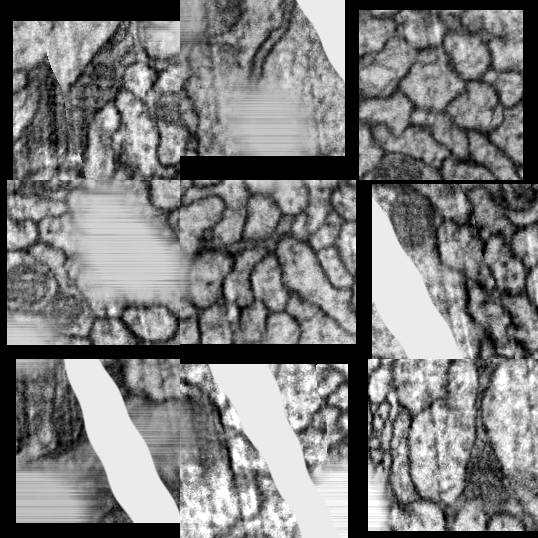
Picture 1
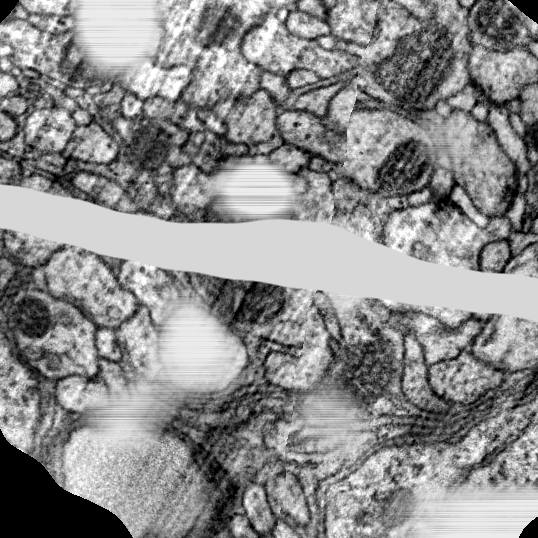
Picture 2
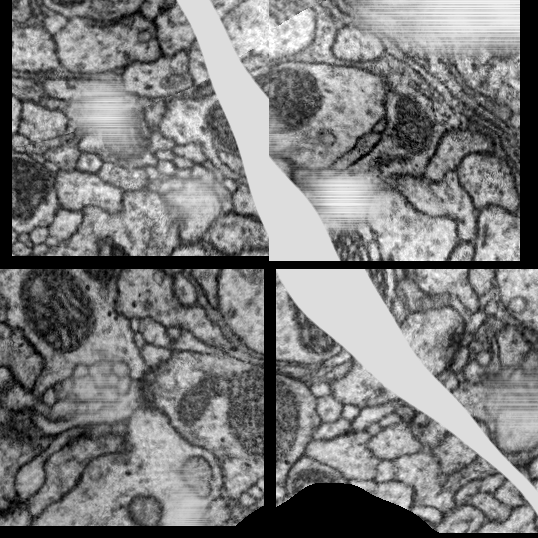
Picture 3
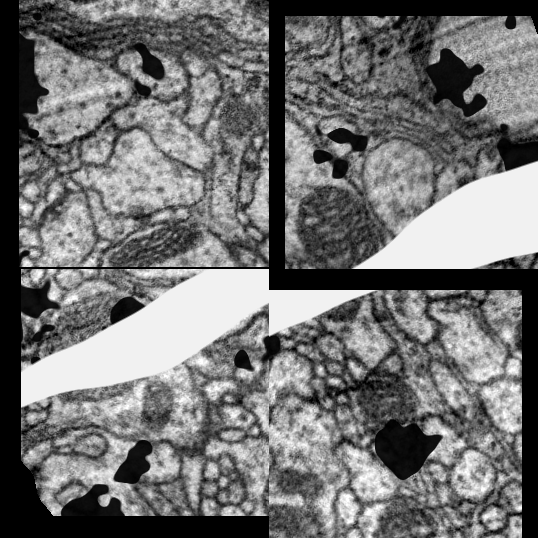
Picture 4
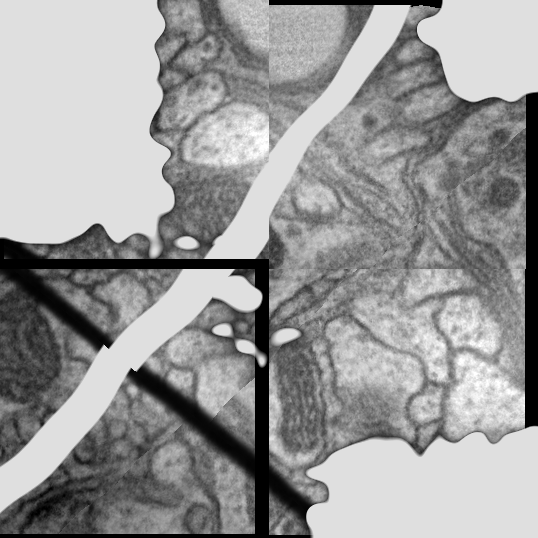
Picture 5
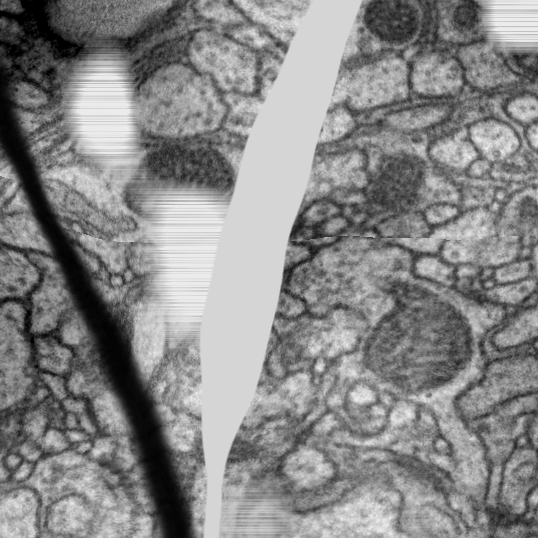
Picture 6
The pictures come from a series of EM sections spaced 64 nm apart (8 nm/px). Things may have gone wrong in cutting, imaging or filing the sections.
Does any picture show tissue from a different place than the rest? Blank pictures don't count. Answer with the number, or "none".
1

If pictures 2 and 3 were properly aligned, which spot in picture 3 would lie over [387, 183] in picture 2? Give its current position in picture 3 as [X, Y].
[349, 246]

